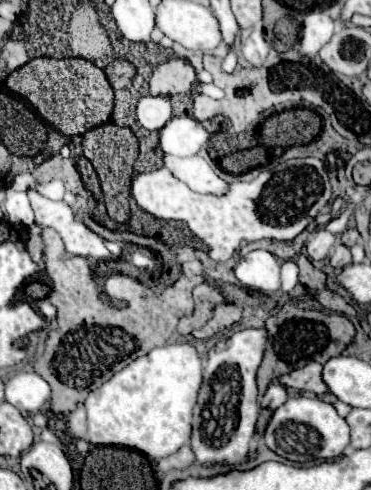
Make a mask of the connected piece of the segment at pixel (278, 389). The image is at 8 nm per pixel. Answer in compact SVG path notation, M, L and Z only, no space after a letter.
M272 383L266 391L266 395L262 397L262 407L266 409L278 409L280 405L284 405L284 401L288 401L288 391L284 385L280 383Z

